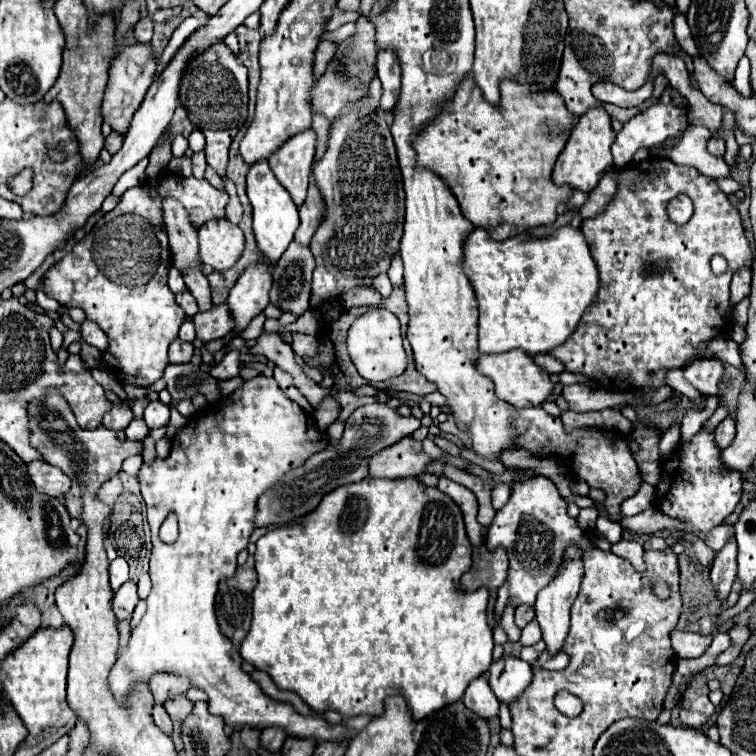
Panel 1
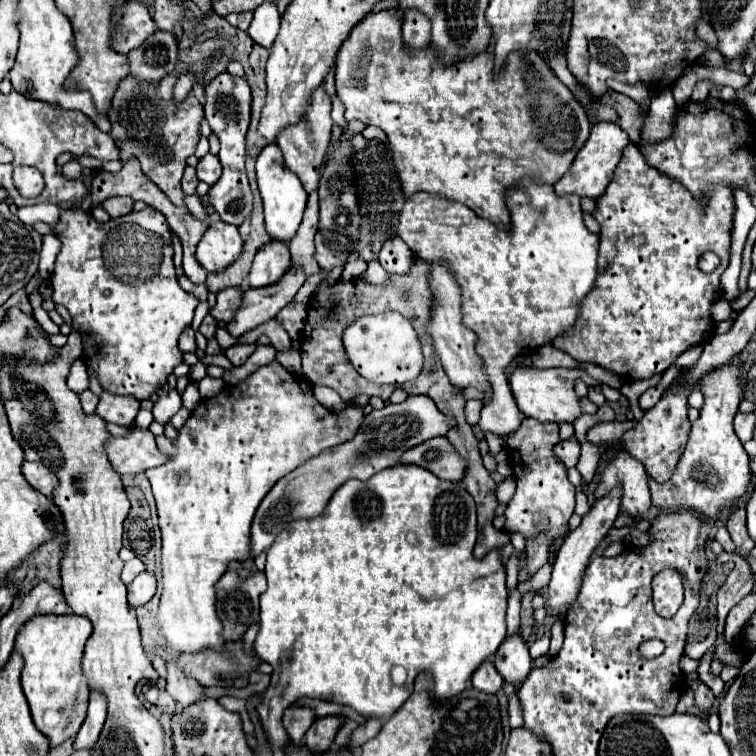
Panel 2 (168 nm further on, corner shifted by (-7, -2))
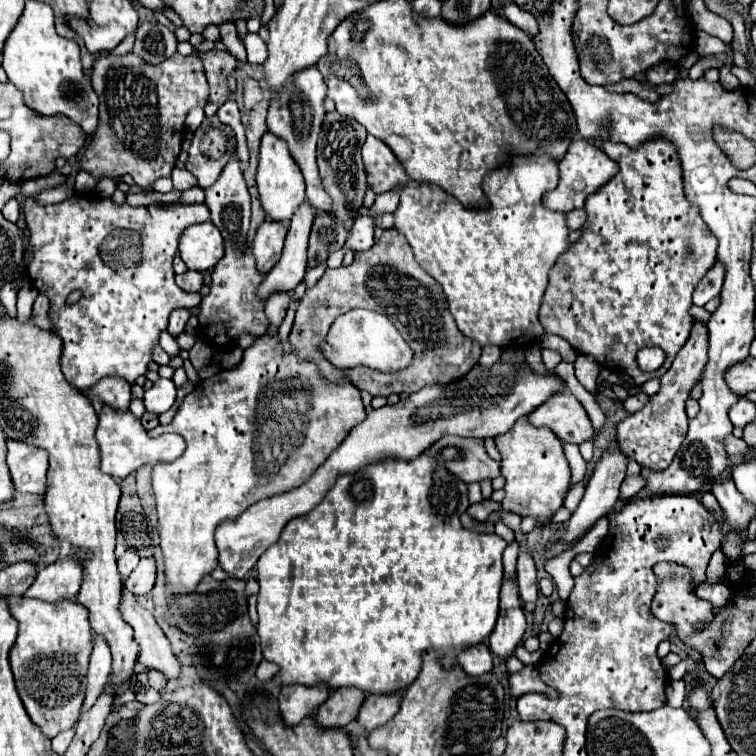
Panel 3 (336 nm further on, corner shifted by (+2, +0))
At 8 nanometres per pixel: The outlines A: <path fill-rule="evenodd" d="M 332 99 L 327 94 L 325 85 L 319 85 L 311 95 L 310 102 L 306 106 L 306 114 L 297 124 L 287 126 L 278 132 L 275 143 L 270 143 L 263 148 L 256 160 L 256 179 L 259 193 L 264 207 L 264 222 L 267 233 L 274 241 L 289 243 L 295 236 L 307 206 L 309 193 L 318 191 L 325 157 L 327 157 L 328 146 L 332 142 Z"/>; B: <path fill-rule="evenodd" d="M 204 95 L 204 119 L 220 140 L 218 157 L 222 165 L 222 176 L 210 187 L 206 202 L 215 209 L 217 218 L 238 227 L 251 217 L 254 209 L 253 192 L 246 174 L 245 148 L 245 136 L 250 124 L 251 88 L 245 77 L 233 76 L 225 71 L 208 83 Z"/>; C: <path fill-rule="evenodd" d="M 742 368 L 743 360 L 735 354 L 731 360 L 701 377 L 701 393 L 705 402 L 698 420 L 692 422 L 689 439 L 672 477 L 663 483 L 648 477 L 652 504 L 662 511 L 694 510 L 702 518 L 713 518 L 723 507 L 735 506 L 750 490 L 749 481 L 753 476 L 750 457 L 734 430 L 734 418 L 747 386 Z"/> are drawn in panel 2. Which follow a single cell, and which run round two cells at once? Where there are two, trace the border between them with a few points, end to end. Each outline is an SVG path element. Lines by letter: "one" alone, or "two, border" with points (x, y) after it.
A: two, border (275, 143), (282, 153), (283, 162), (299, 179), (302, 187), (308, 193)
B: one
C: one

